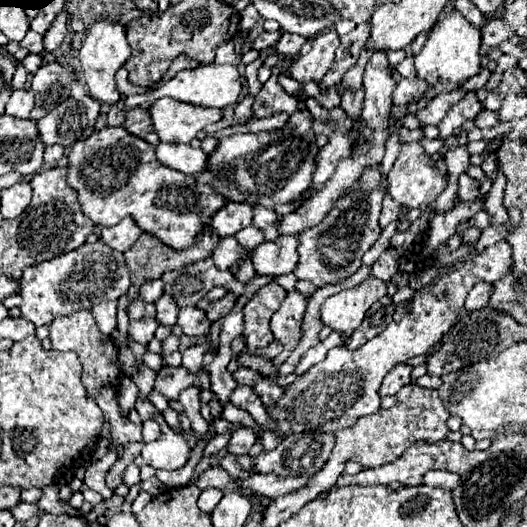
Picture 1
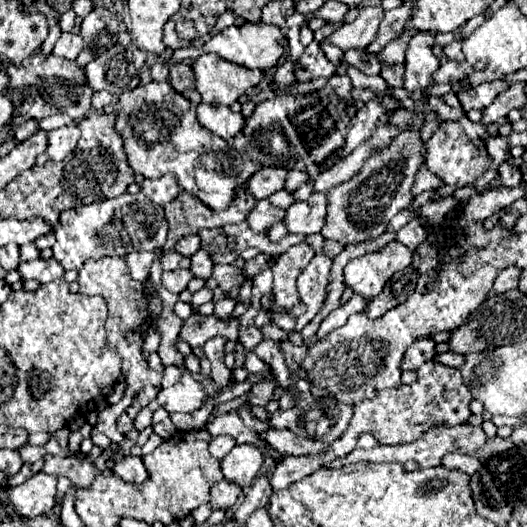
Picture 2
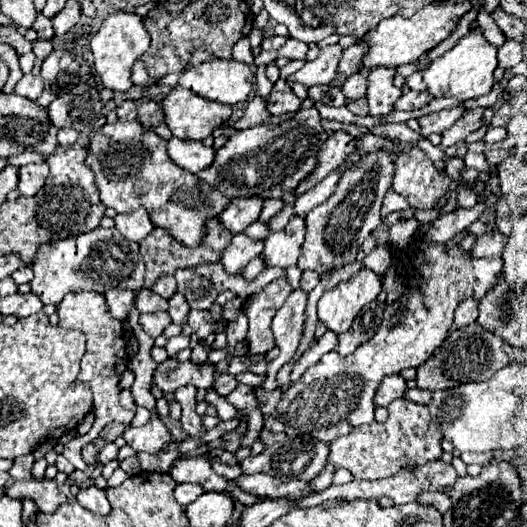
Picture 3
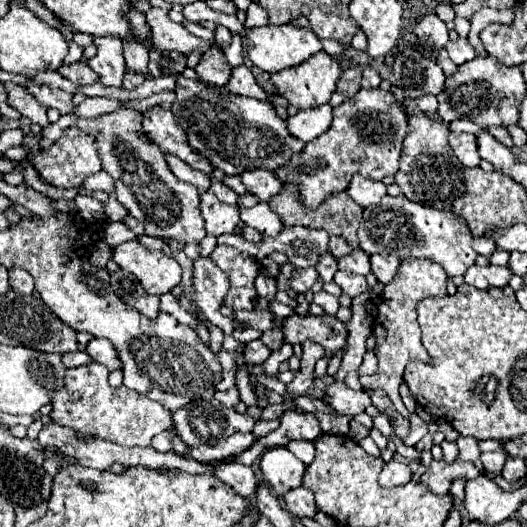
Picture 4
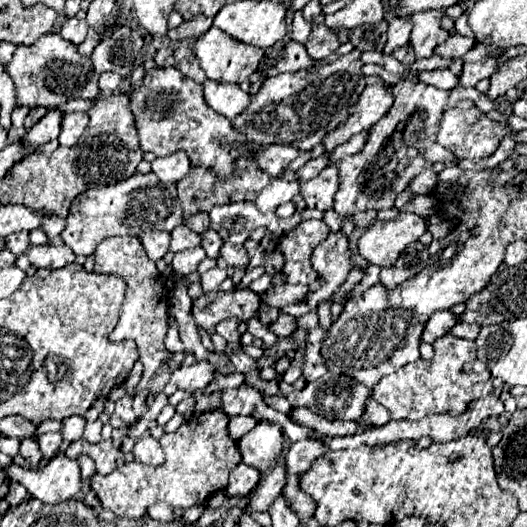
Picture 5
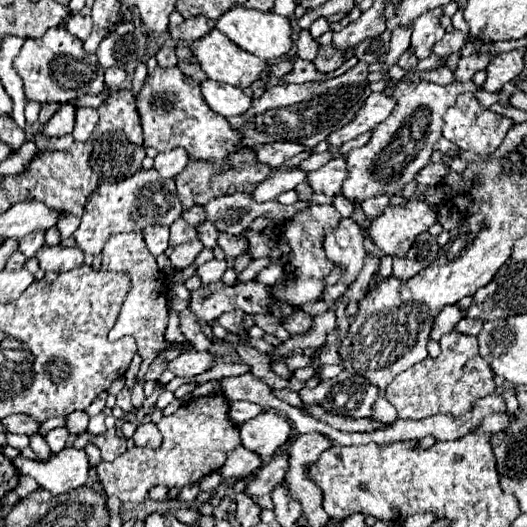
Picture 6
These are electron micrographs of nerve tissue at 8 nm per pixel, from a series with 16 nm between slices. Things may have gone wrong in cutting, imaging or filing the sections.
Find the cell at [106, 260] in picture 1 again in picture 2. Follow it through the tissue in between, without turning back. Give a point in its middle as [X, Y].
[116, 227]

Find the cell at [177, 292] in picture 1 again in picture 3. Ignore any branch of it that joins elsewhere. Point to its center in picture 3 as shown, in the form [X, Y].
[201, 286]

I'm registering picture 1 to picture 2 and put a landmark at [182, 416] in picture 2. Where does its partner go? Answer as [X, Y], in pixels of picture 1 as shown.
[169, 473]

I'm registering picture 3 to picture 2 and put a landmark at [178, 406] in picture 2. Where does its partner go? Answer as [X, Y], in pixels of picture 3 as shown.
[145, 446]

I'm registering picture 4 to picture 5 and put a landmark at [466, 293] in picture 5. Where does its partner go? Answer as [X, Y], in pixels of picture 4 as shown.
[74, 321]

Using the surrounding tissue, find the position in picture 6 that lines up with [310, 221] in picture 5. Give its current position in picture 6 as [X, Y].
[317, 206]

